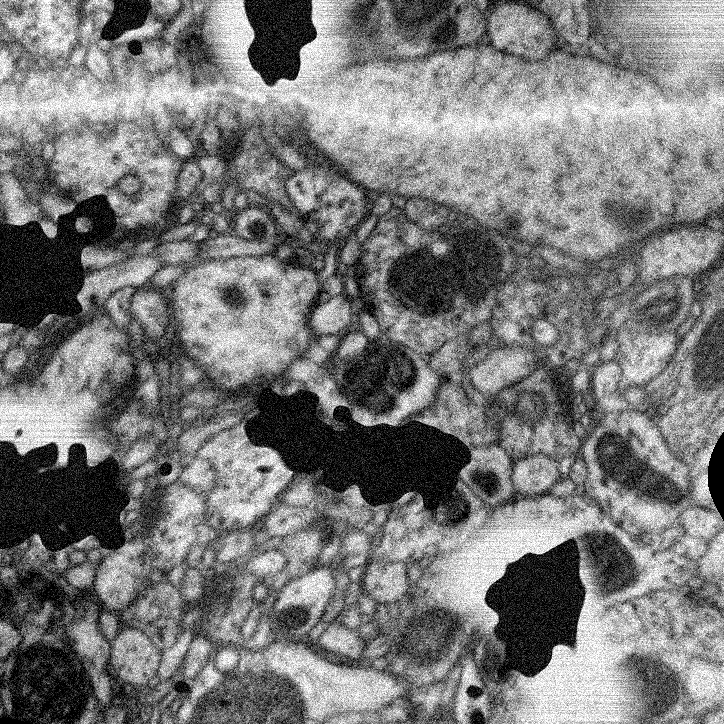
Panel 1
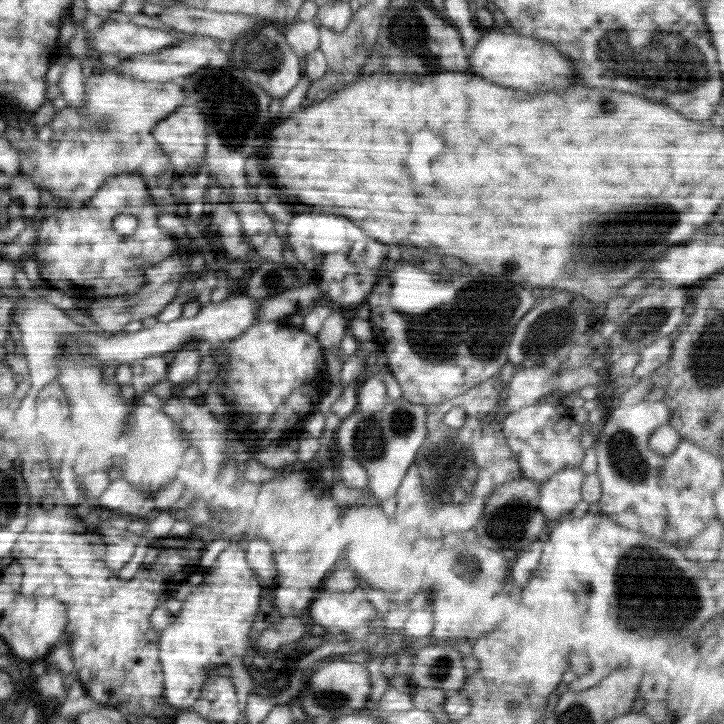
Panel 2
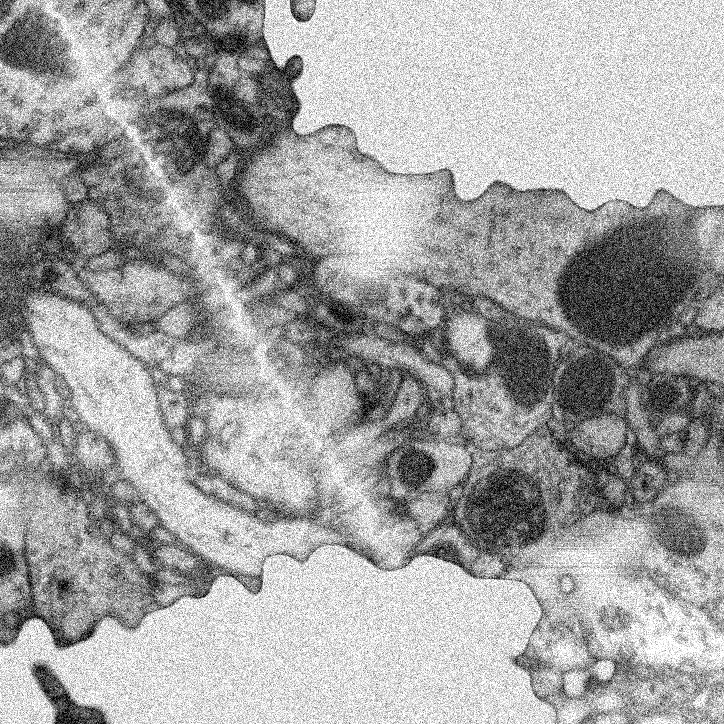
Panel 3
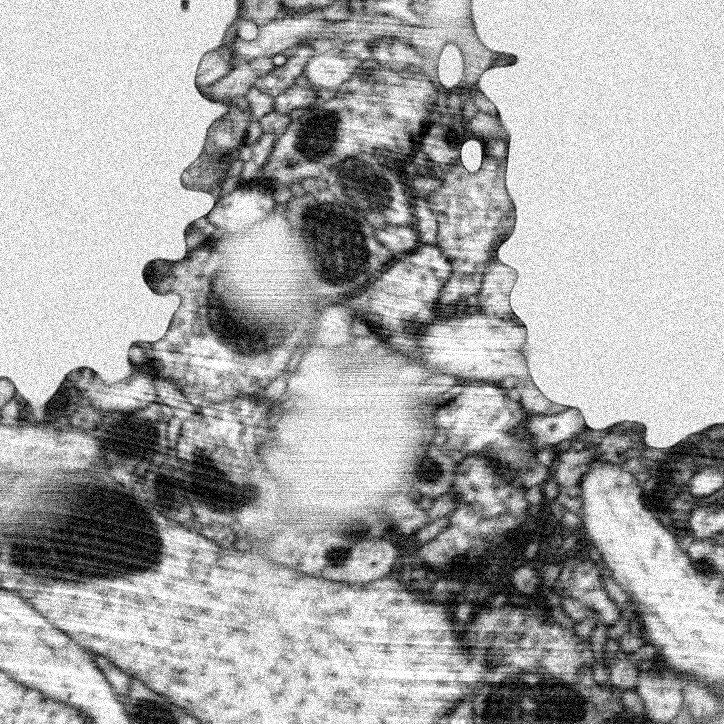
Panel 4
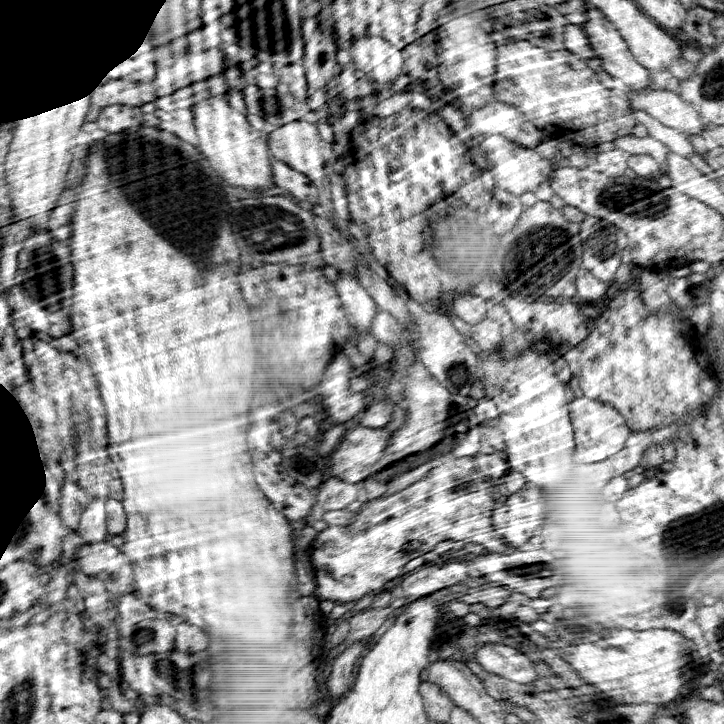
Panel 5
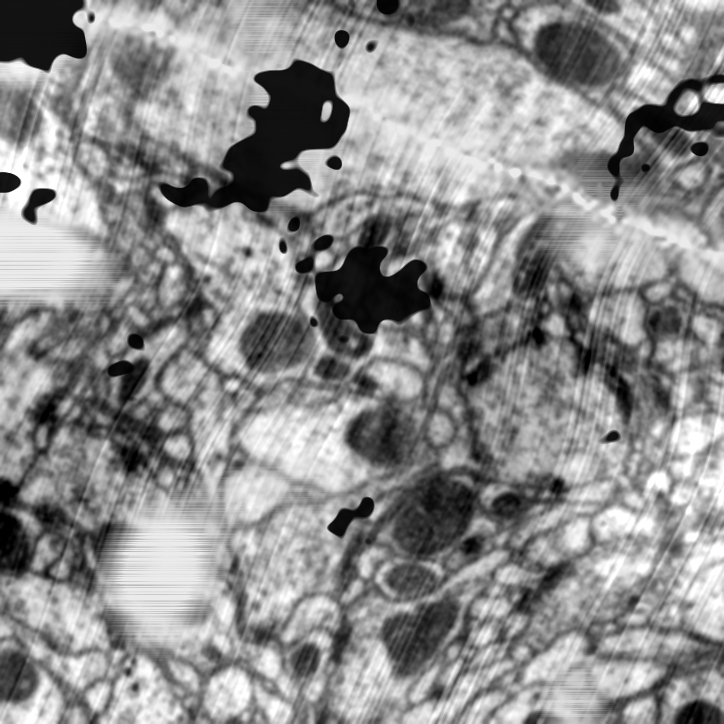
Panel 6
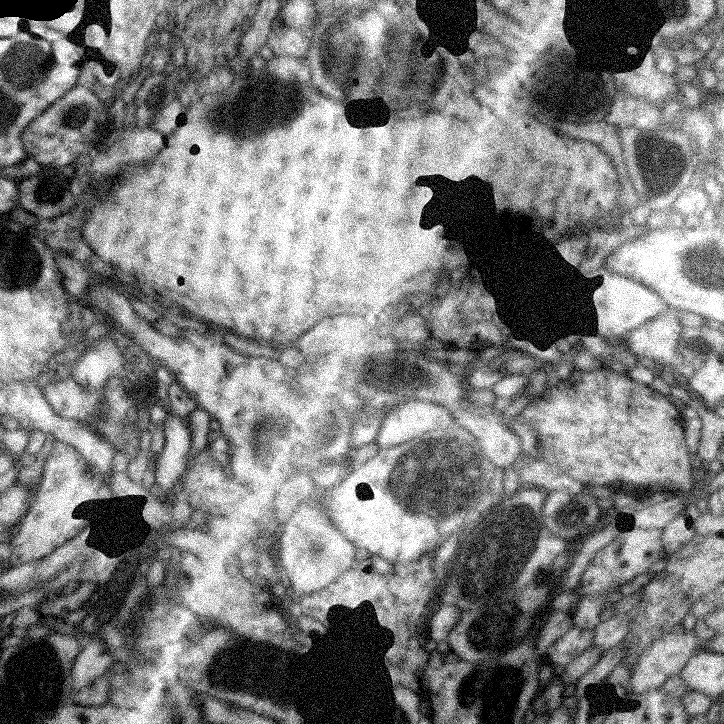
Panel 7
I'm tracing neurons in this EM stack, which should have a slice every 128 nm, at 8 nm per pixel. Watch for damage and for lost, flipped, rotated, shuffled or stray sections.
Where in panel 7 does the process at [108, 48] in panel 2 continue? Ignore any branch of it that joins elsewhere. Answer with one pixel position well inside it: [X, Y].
[65, 133]

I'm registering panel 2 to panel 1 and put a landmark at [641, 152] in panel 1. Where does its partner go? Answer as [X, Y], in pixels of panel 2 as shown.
[643, 177]

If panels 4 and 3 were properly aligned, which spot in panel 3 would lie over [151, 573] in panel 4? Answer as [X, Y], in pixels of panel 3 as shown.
[552, 257]

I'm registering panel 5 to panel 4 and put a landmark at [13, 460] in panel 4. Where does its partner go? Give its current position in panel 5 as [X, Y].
[189, 100]

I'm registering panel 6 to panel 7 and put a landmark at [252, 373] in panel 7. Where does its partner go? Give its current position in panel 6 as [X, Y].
[271, 253]

